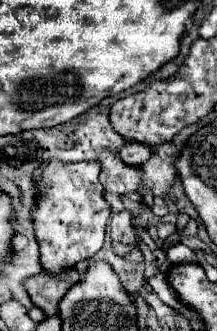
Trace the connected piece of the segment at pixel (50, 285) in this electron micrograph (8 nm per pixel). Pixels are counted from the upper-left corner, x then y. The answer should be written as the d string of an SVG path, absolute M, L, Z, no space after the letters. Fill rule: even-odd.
M69 269L59 275L43 273L33 275L25 281L25 289L31 295L31 301L45 313L45 315L57 315L59 299L79 281L79 273L75 269Z

